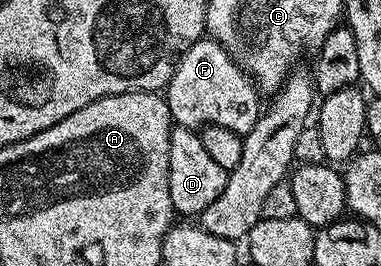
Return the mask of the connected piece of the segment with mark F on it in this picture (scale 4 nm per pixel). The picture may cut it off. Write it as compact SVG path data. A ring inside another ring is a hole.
M195 41L179 57L165 90L171 120L186 129L202 130L205 125L229 127L229 131L246 135L253 131L261 112L261 94L251 76L217 42Z

